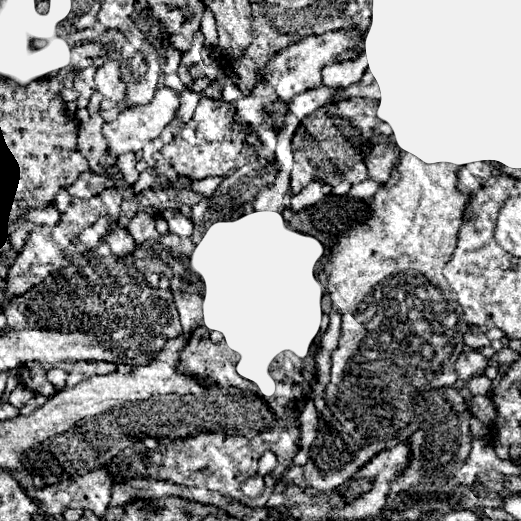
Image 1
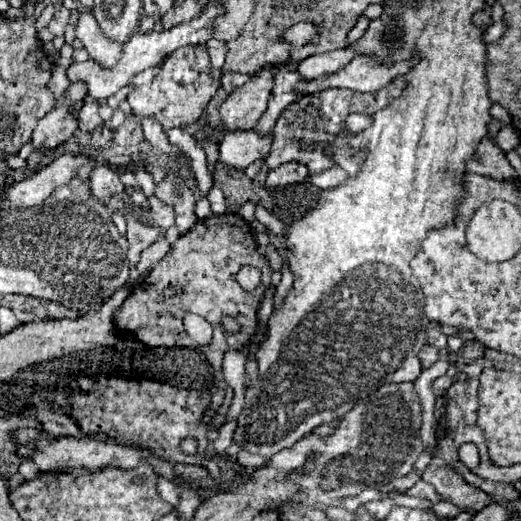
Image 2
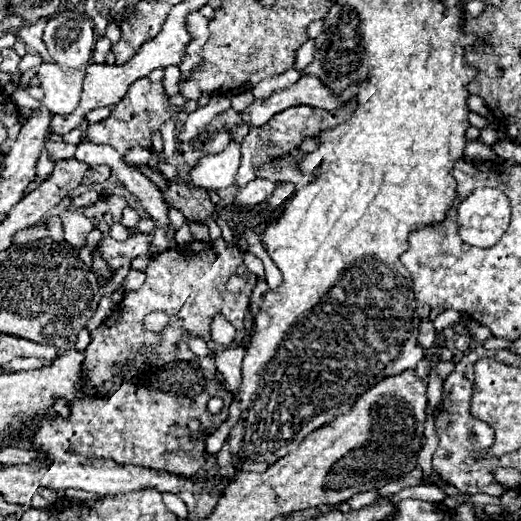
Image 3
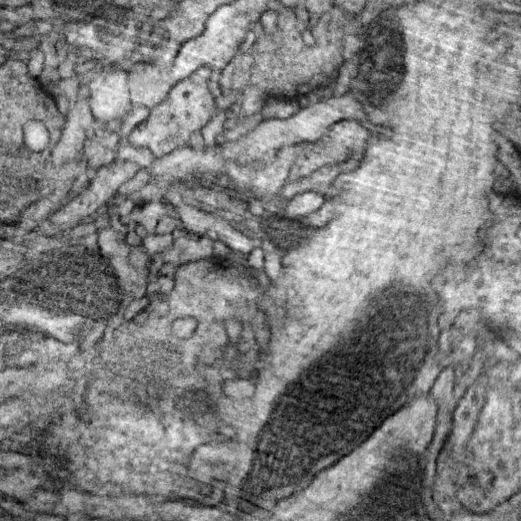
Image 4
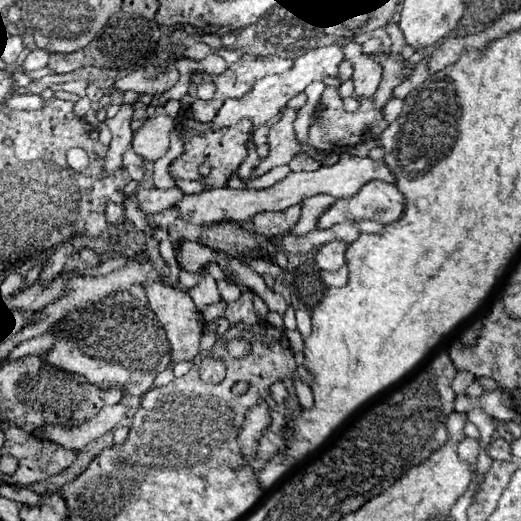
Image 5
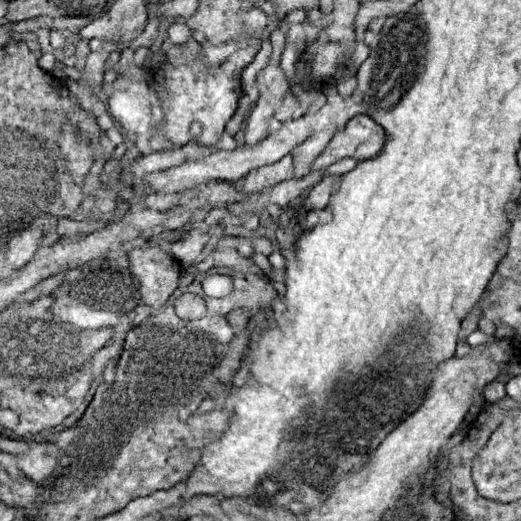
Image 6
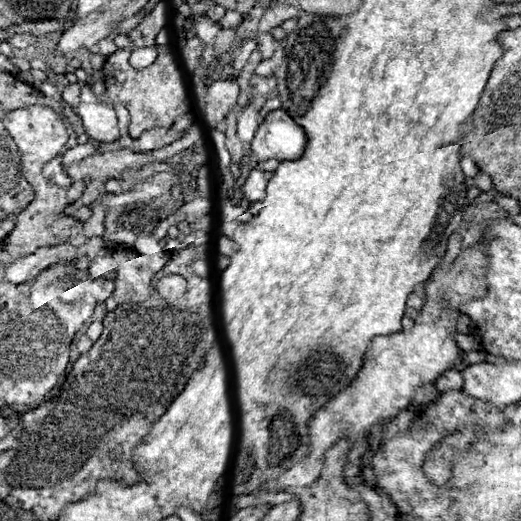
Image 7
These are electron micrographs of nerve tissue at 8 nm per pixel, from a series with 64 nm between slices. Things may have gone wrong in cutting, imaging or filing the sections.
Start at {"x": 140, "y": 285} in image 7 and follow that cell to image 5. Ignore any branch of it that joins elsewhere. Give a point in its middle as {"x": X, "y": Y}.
{"x": 181, "y": 317}

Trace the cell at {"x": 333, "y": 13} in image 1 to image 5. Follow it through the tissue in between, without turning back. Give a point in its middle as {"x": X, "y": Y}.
{"x": 335, "y": 130}

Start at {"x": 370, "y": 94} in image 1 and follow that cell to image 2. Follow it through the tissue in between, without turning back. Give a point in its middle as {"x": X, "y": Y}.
{"x": 363, "y": 75}

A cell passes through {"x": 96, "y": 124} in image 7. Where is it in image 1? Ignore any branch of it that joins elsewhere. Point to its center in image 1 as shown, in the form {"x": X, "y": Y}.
{"x": 109, "y": 82}

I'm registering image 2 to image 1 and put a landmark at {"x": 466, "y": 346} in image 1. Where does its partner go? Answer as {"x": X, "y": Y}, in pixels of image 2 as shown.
{"x": 425, "y": 343}

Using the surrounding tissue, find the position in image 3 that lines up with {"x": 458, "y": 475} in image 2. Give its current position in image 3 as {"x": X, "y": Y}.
{"x": 463, "y": 462}

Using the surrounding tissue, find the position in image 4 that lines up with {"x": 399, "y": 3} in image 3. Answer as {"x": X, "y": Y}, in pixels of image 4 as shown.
{"x": 436, "y": 24}

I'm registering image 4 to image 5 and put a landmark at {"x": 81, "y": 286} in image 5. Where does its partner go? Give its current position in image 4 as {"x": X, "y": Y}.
{"x": 40, "y": 251}

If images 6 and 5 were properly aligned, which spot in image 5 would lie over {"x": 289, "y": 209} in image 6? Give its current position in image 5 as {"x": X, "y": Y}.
{"x": 300, "y": 264}

